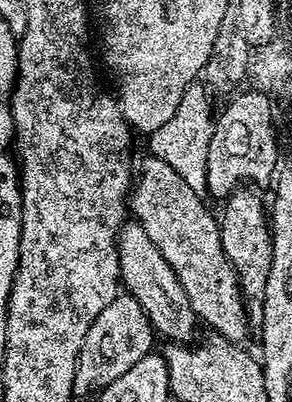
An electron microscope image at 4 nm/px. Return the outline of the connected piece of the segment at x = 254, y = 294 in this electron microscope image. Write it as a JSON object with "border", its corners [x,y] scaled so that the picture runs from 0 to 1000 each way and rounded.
{"border":[[[846,460],[808,468],[774,493],[764,540],[757,530],[750,552],[760,612],[771,614],[774,639],[818,689],[836,736],[887,749],[901,744],[918,714],[935,654],[935,604],[914,510],[904,510],[877,480],[884,478],[870,468]]]}

